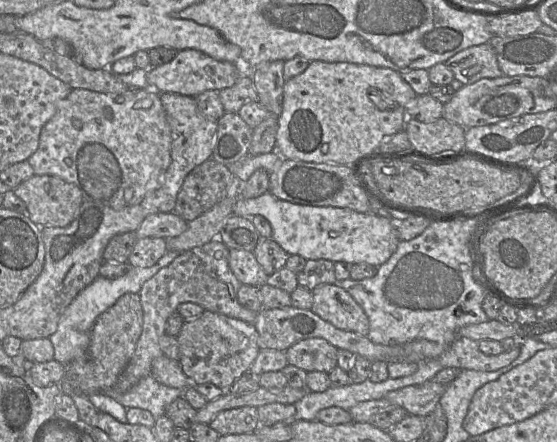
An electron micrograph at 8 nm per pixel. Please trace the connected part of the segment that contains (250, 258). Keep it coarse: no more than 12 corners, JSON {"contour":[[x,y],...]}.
{"contour":[[230,249],[228,264],[241,284],[261,287],[268,275],[252,251]]}

